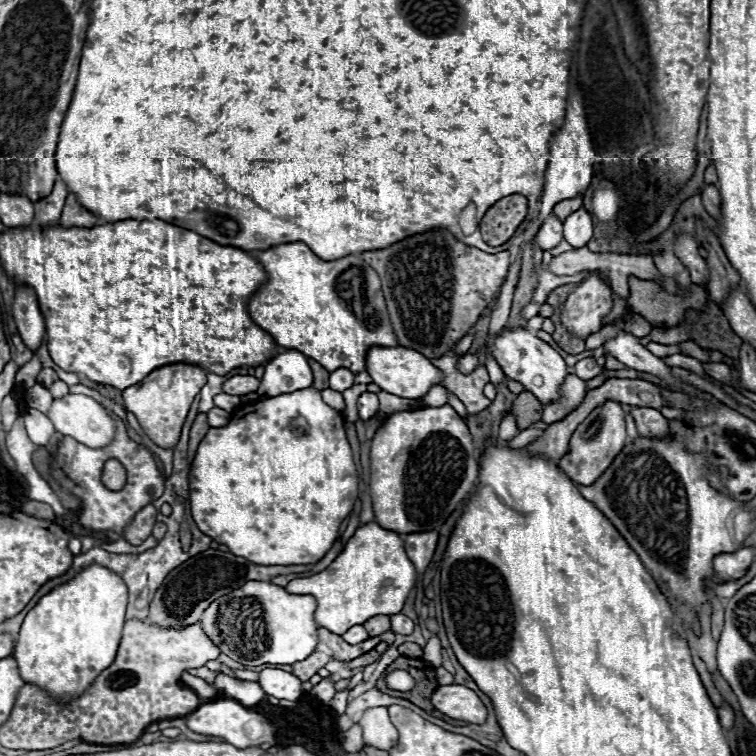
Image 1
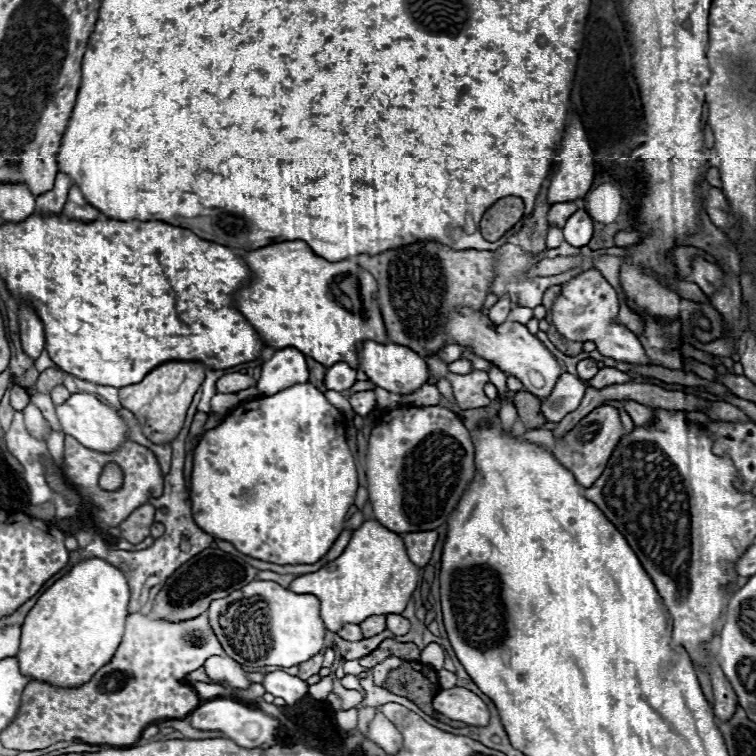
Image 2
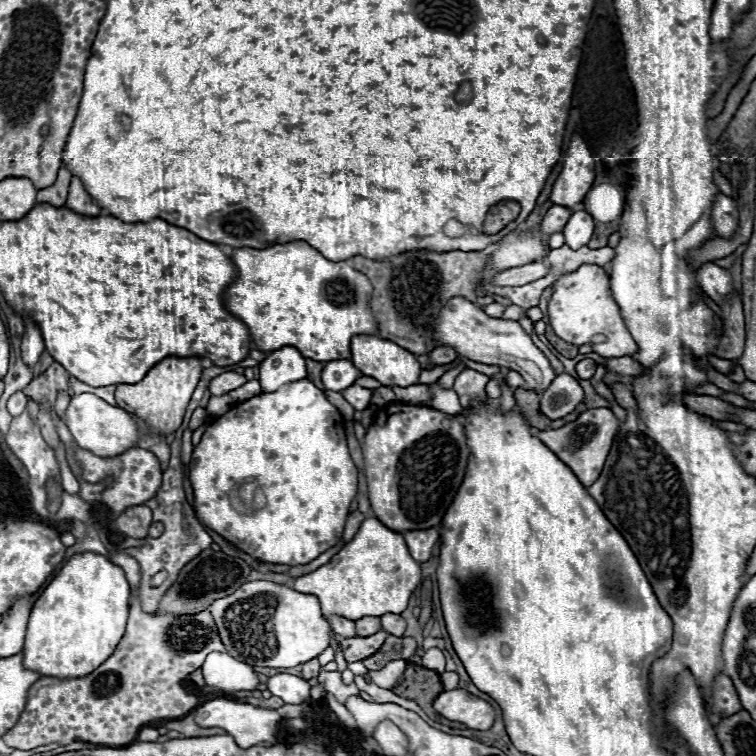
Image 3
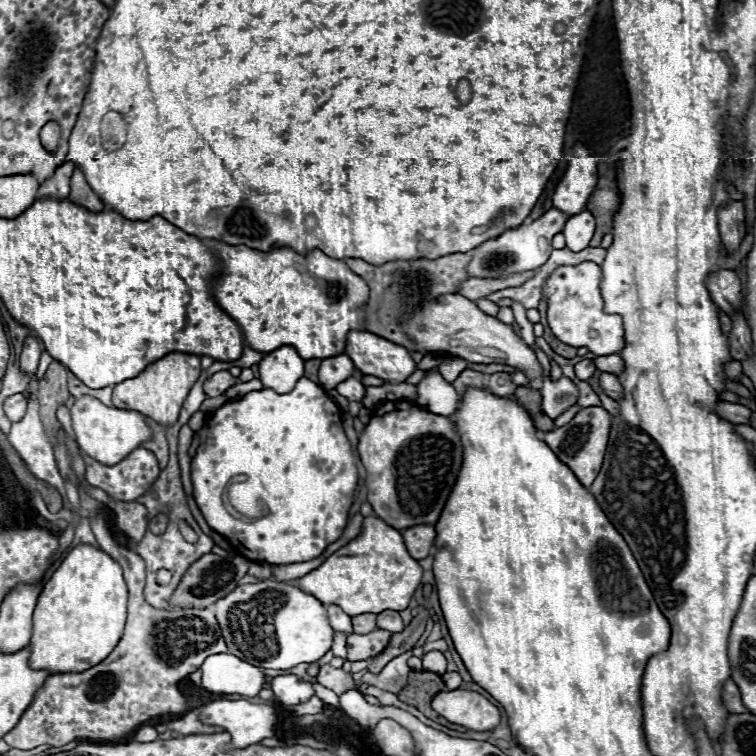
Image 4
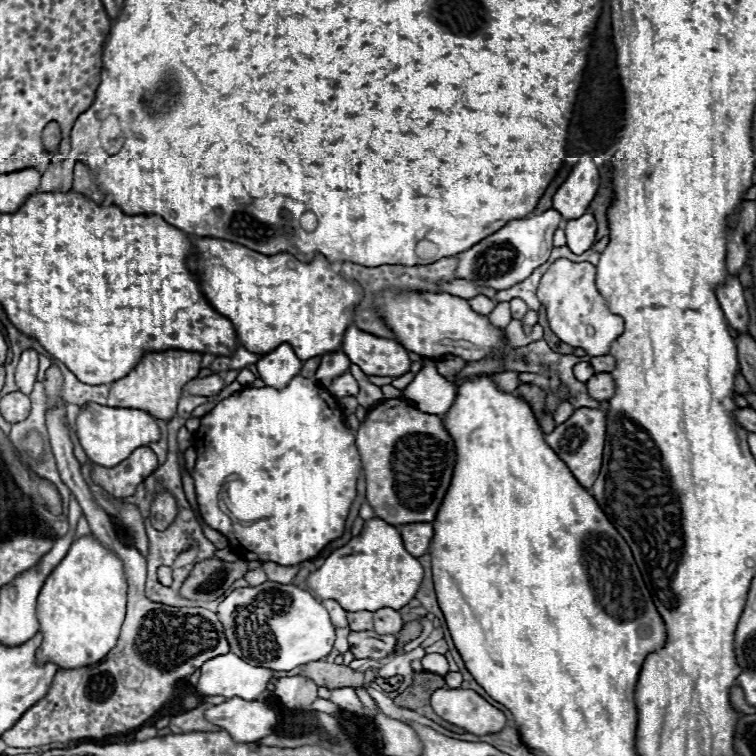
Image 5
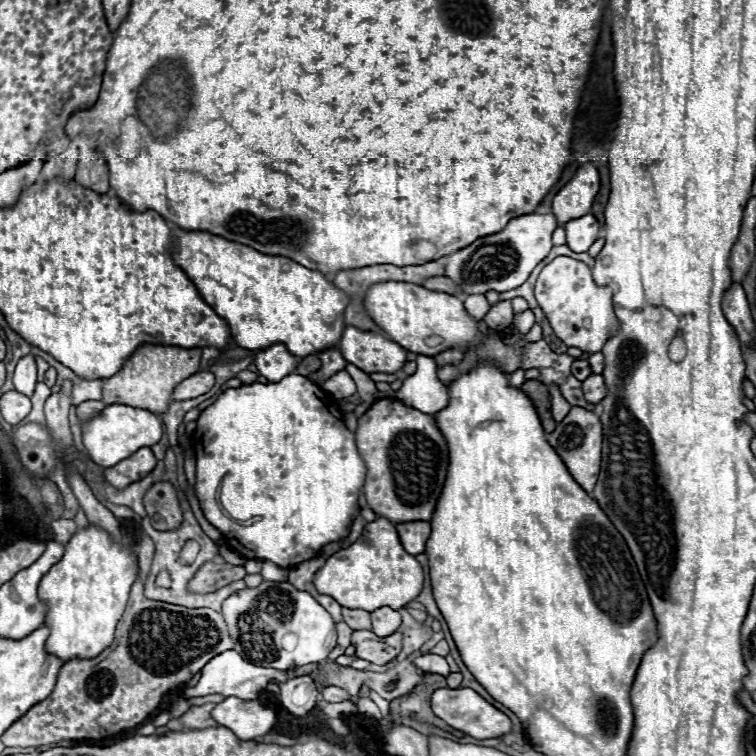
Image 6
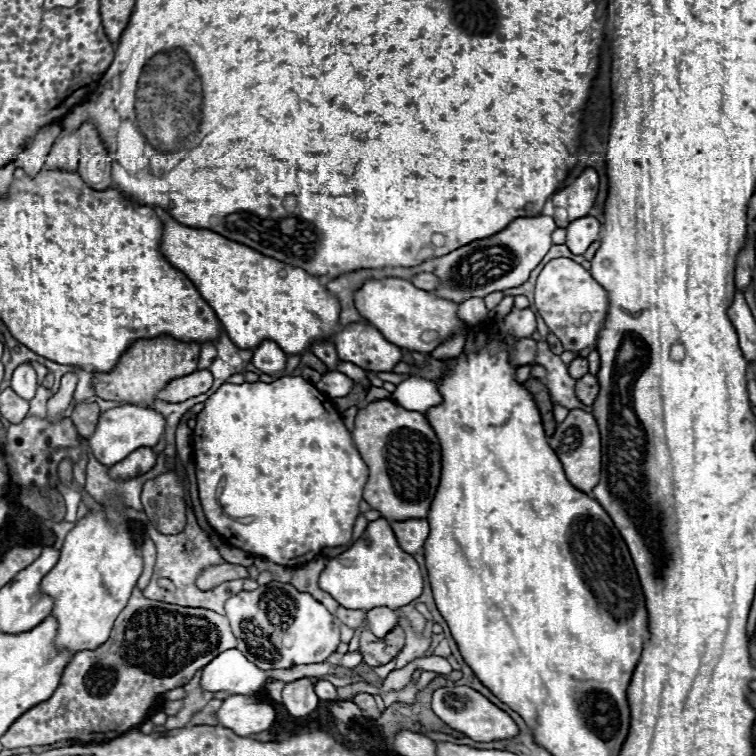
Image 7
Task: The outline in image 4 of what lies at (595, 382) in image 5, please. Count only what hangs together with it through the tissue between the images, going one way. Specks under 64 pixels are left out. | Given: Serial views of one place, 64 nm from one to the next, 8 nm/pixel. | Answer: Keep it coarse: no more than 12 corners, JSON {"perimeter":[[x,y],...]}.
{"perimeter":[[610,372],[598,378],[600,388],[610,398],[620,398],[622,386]]}

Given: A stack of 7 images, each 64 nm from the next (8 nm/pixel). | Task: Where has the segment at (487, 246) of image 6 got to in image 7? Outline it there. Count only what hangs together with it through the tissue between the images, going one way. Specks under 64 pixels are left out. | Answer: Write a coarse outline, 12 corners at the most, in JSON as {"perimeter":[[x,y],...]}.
{"perimeter":[[552,216],[516,218],[434,262],[456,304],[524,284],[552,246]]}

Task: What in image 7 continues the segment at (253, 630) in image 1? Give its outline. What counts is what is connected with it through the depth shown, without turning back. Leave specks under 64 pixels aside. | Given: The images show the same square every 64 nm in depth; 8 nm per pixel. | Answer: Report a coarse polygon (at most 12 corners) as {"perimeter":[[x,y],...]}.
{"perimeter":[[292,584],[226,602],[260,670],[330,658],[336,618]]}

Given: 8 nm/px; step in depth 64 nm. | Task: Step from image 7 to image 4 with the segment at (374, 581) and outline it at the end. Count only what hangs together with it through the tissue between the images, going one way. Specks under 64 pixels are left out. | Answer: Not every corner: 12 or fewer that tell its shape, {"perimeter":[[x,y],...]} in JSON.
{"perimeter":[[380,518],[298,588],[348,616],[406,610],[422,580]]}

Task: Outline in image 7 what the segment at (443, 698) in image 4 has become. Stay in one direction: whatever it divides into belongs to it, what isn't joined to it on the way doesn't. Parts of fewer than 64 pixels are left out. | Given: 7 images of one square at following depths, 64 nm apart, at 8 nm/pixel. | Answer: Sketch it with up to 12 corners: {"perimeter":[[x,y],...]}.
{"perimeter":[[468,686],[436,690],[432,710],[474,742],[510,740],[516,722]]}

